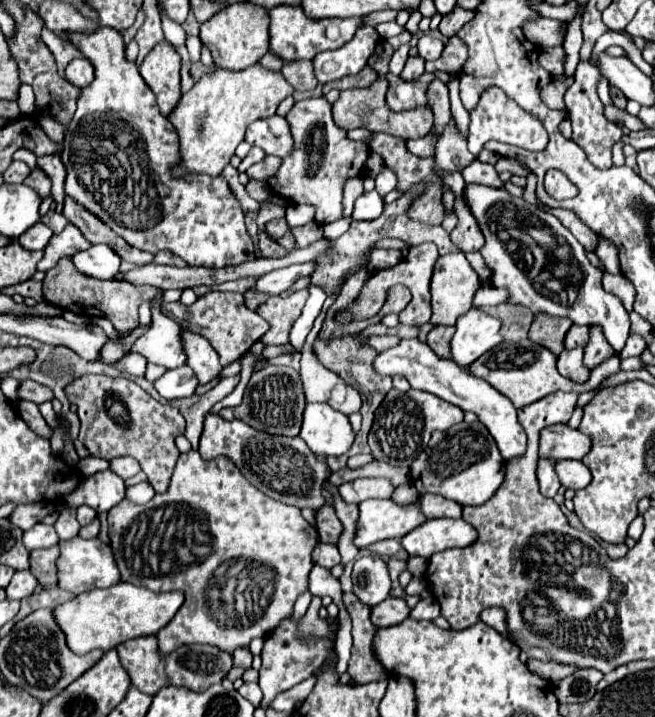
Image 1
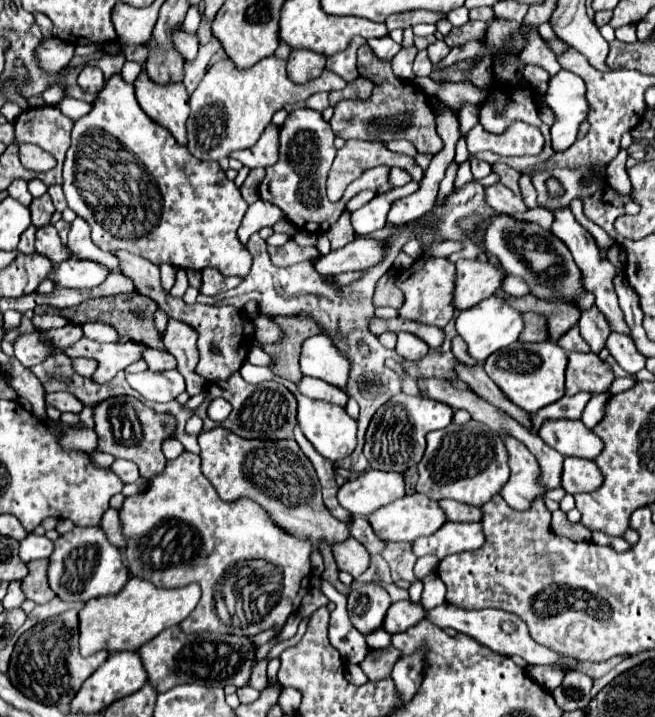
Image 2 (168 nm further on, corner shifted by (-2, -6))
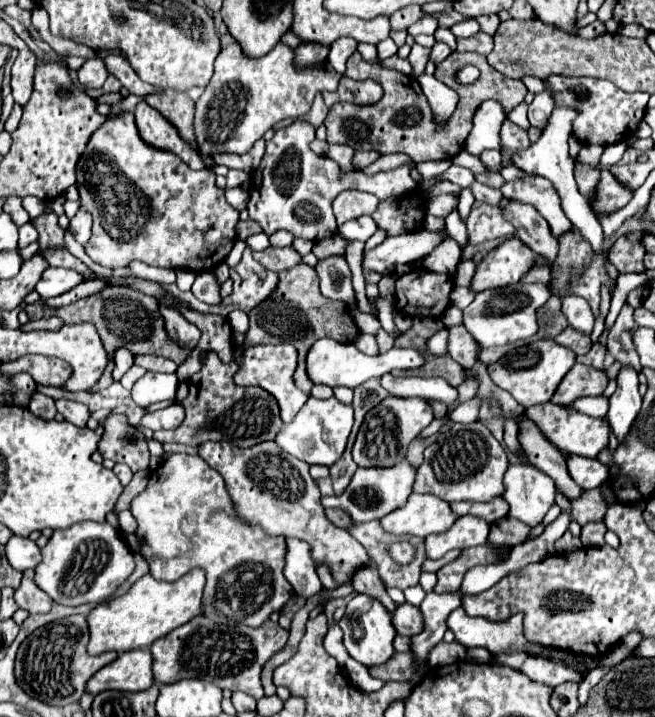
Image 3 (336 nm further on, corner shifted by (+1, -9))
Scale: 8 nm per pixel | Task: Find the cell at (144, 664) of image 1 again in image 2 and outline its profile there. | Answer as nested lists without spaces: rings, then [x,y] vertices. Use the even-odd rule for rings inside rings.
[[[170,627],[168,631],[156,635],[152,641],[144,643],[136,653],[144,663],[148,683],[154,685],[158,693],[164,693],[182,683],[200,683],[204,687],[244,687],[250,679],[256,647],[246,637],[242,639],[218,633],[184,635],[178,627]]]

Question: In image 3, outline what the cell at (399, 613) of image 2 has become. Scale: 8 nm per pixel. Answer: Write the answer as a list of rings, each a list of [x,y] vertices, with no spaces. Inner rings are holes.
[[[401,604],[393,612],[393,626],[401,636],[415,636],[423,630],[423,614],[417,606]]]

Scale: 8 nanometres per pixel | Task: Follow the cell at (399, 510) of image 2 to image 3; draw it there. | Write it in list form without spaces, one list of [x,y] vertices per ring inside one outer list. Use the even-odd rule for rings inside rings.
[[[411,494],[409,502],[385,518],[381,518],[381,524],[387,532],[403,536],[429,536],[445,532],[453,526],[457,516],[453,514],[449,502],[437,498],[435,494]]]

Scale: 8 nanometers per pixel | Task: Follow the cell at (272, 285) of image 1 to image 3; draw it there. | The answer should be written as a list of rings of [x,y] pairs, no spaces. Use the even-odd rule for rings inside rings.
[[[431,230],[385,238],[383,244],[365,252],[363,270],[375,270],[383,276],[391,274],[399,264],[413,264],[427,258],[443,242],[443,238],[443,234]]]

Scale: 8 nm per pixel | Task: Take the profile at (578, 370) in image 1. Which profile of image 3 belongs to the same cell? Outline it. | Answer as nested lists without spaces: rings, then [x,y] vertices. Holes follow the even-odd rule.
[[[575,364],[557,386],[551,402],[567,406],[583,396],[601,396],[605,388],[607,388],[607,374],[603,370]]]

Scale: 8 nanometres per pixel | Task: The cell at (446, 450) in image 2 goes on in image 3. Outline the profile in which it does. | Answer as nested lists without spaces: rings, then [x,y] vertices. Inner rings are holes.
[[[481,422],[455,424],[449,432],[439,434],[437,440],[425,448],[425,462],[419,466],[413,490],[435,494],[447,502],[489,502],[503,494],[503,474],[507,466],[509,460],[503,446]]]

